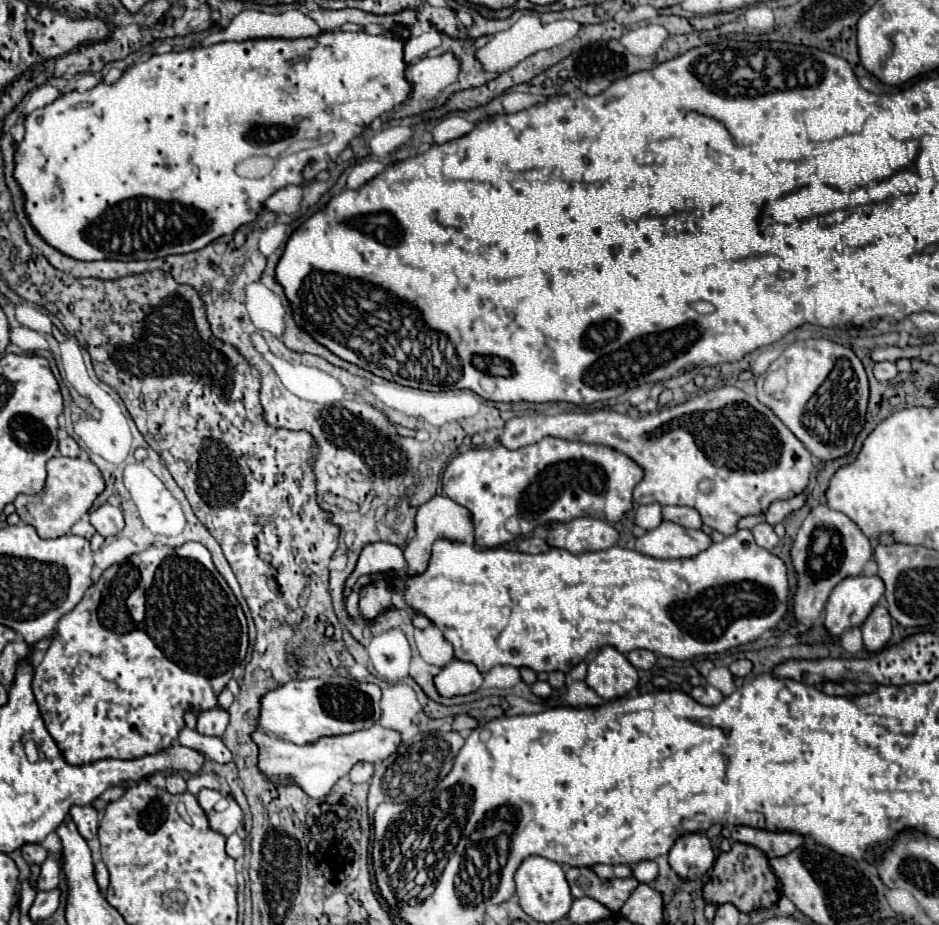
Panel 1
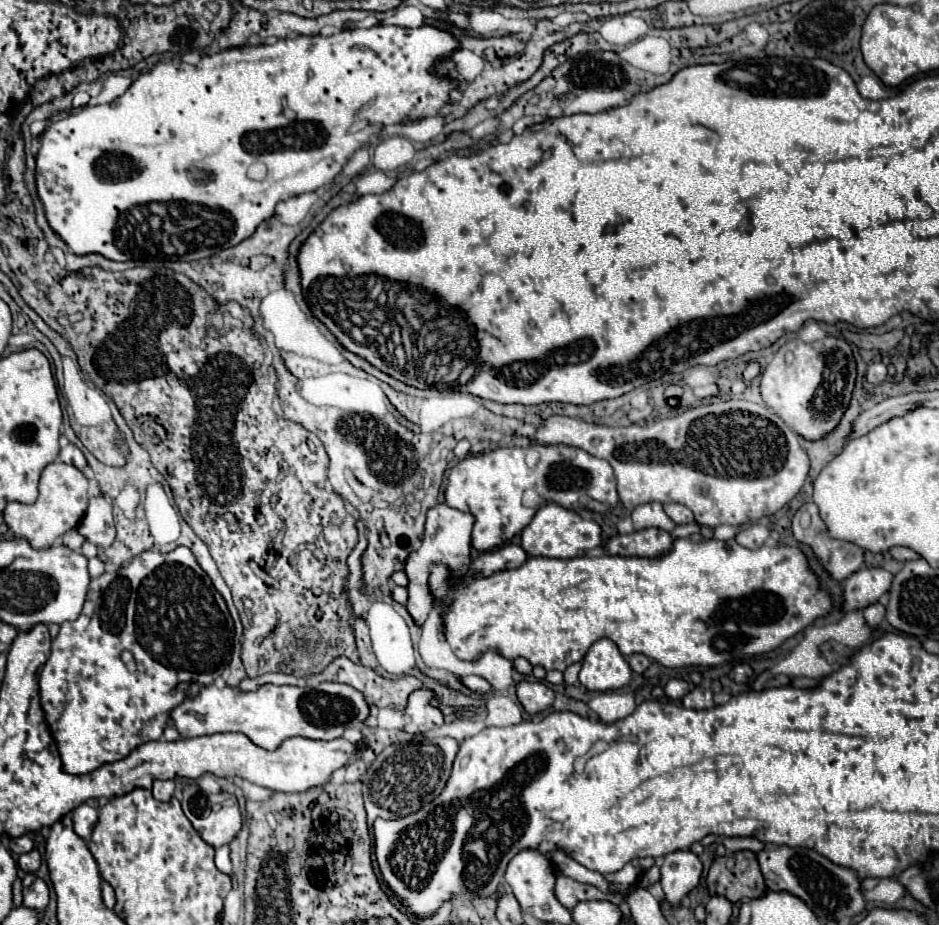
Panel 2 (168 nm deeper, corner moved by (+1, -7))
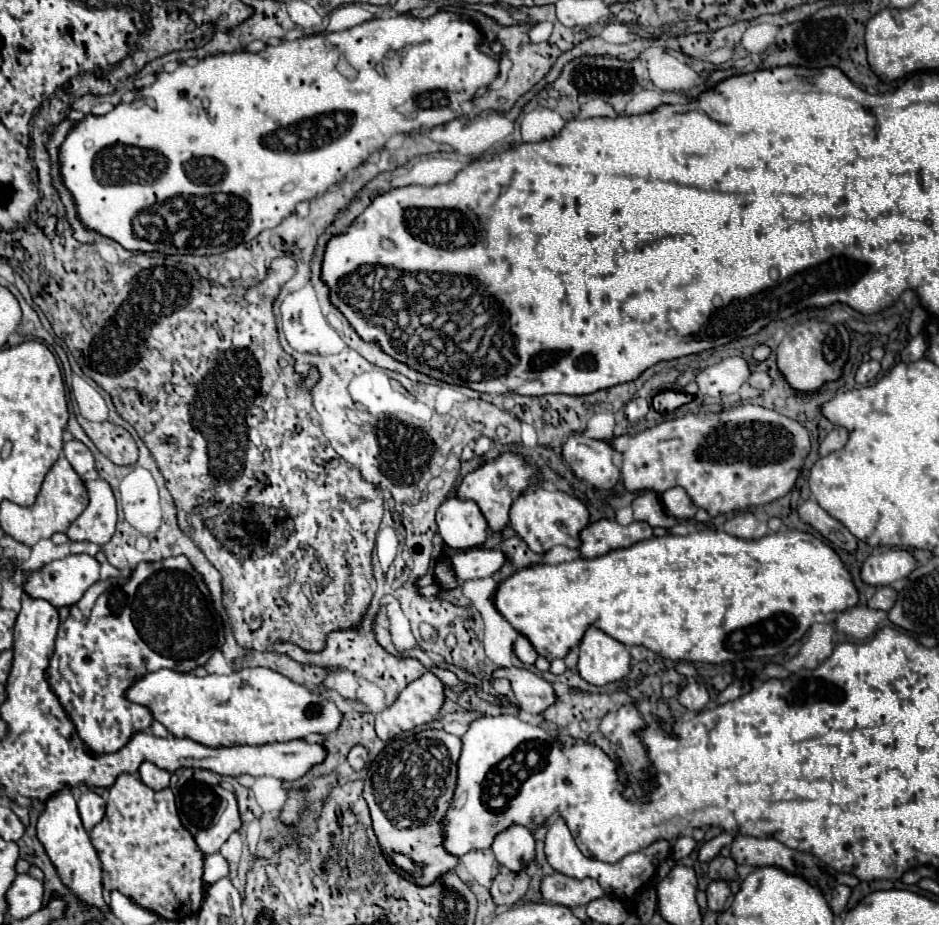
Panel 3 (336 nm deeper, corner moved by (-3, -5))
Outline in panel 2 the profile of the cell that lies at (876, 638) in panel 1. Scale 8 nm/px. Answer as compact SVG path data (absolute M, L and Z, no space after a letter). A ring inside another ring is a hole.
M872 603L872 605L864 607L862 613L864 613L866 623L872 625L872 627L874 627L874 625L880 625L880 621L884 619L884 607L882 607L880 603Z

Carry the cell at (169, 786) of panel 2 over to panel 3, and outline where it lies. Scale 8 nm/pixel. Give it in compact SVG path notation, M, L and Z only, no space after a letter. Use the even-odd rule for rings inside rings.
M148 761L142 763L138 773L140 773L140 779L154 791L162 791L162 789L166 789L170 785L170 773L156 767L154 763L148 763Z

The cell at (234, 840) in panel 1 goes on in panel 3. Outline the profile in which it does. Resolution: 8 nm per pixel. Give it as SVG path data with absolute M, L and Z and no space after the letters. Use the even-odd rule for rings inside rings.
M214 853L214 855L208 855L206 857L206 871L204 871L204 879L206 883L216 883L218 879L226 877L228 875L228 861L220 855L220 853Z

